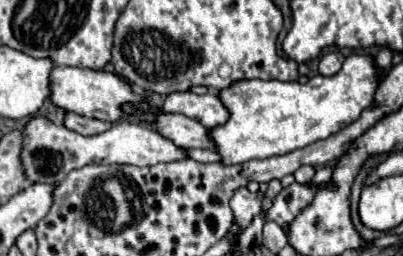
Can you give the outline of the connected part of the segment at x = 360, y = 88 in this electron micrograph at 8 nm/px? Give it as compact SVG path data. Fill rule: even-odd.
M351 54L335 76L313 76L307 84L281 80L241 80L219 92L229 110L229 120L211 132L223 164L241 164L269 156L289 154L317 140L325 140L359 120L361 112L373 106L379 88L379 68L367 54Z

